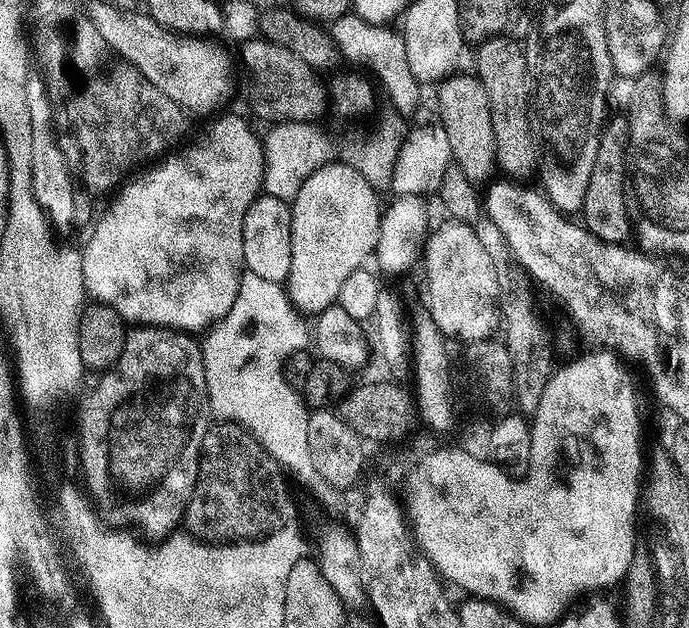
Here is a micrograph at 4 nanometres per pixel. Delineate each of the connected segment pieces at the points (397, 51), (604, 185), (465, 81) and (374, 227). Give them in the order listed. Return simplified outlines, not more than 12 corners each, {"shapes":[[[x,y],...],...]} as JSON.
{"shapes":[[[330,28],[341,55],[368,66],[401,117],[420,102],[403,35]],[[628,117],[605,123],[582,223],[608,244],[634,229],[626,203]],[[475,75],[439,81],[438,123],[455,167],[497,167],[494,122]],[[322,165],[292,209],[288,299],[319,314],[375,253],[381,193]]]}

